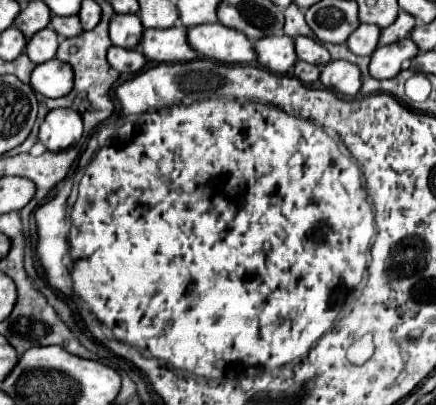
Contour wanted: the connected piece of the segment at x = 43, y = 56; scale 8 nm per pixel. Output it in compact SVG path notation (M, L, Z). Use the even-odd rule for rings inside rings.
M45 27L43 31L39 31L37 35L33 35L29 39L25 53L29 55L29 59L33 63L43 63L43 61L49 61L55 57L57 45L59 45L59 35L53 29Z

